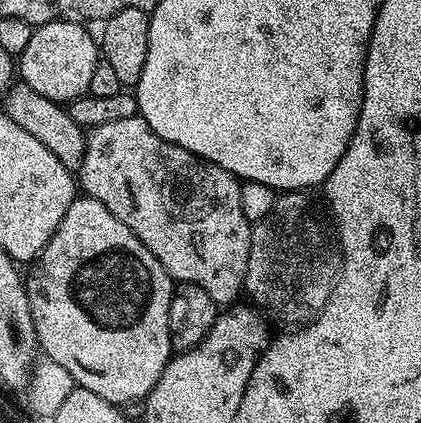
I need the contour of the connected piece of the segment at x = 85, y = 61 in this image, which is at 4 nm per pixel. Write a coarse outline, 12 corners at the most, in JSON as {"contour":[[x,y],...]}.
{"contour":[[63,17],[34,28],[18,78],[66,105],[88,94],[101,47]]}

